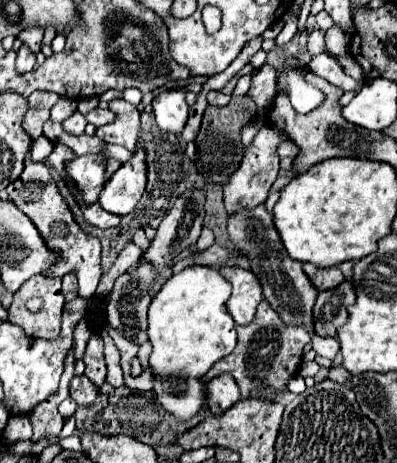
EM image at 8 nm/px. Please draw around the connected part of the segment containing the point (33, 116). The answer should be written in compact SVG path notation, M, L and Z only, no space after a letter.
M35 91L27 101L29 101L29 111L27 117L23 119L23 127L31 135L31 139L41 135L43 123L49 119L49 109L59 101L60 96L49 91Z

